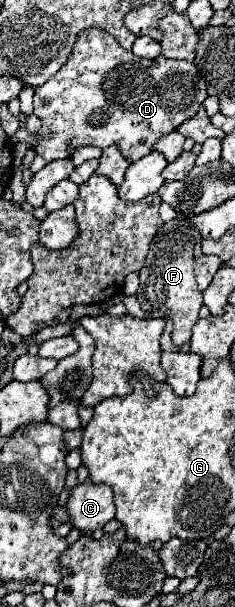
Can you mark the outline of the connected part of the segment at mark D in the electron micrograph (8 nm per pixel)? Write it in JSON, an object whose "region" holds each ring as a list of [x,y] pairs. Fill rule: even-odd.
{"region":[[[90,27],[78,35],[78,41],[62,69],[34,93],[34,115],[42,121],[34,151],[50,163],[56,159],[70,159],[76,149],[86,145],[100,149],[116,145],[128,161],[138,161],[152,151],[158,137],[172,133],[182,125],[182,121],[194,117],[206,97],[206,81],[192,61],[176,61],[162,55],[156,59],[140,59],[132,51],[122,49],[122,45],[118,45],[118,41],[106,31]]]}

